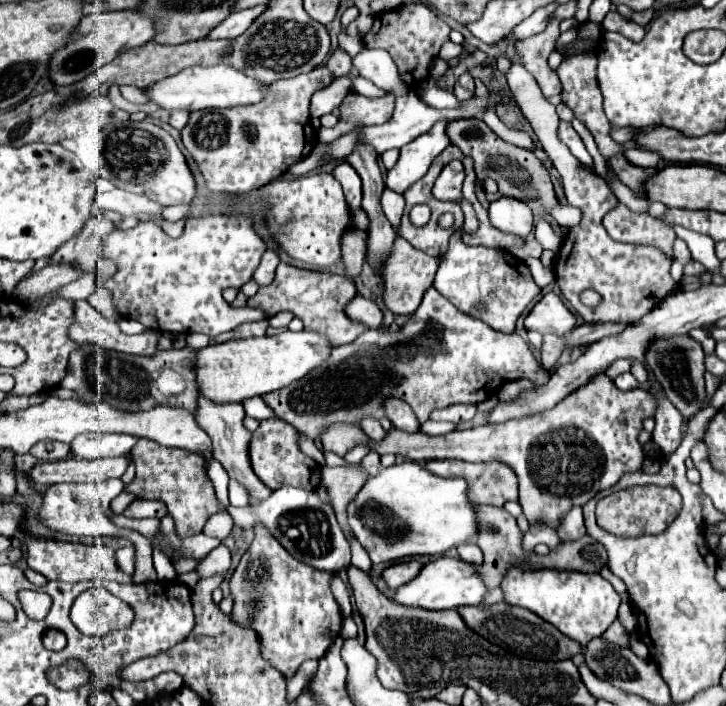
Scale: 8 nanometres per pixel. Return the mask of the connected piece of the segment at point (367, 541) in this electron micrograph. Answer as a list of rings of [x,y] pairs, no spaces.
[[[407,460],[371,476],[347,512],[355,538],[367,550],[371,562],[381,564],[405,556],[441,556],[453,546],[475,542],[479,532],[475,508],[465,478],[435,476]]]

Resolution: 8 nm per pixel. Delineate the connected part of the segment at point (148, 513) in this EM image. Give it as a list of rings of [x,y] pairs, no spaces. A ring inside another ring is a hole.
[[[143,498],[133,500],[123,512],[123,516],[127,518],[161,518],[165,514],[167,514],[167,508],[163,506],[163,502],[153,502]]]

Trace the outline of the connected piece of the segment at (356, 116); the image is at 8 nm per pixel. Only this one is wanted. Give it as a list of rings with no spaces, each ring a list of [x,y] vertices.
[[[349,92],[349,96],[339,106],[340,117],[333,128],[319,128],[321,142],[335,142],[357,126],[381,125],[393,114],[395,98],[389,94],[385,98],[363,98],[361,94]]]

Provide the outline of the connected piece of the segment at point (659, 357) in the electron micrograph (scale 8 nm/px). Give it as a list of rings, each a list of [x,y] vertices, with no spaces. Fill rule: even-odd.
[[[685,334],[671,338],[655,338],[645,350],[645,360],[651,366],[665,396],[683,416],[689,418],[691,414],[699,412],[705,398],[705,382],[703,382],[705,368],[703,368],[703,348],[697,340]]]

